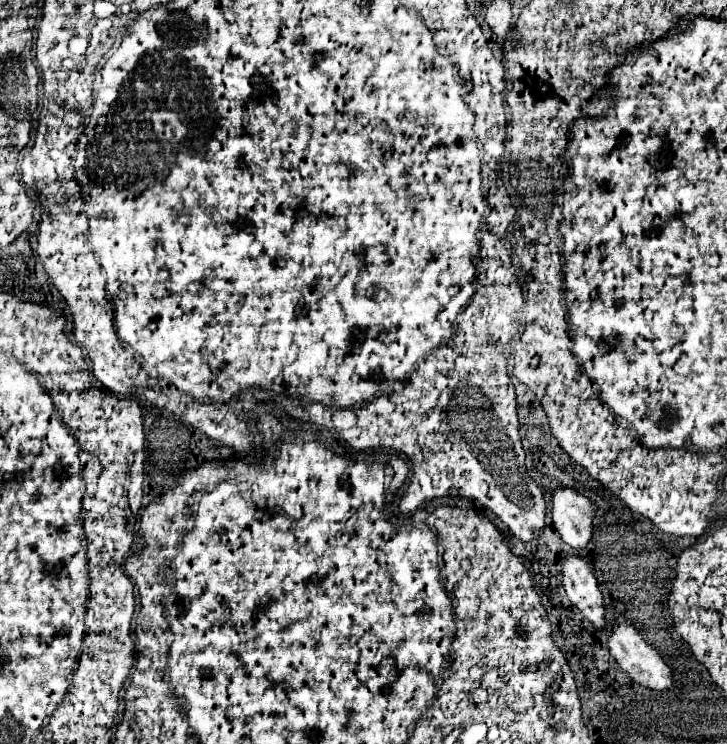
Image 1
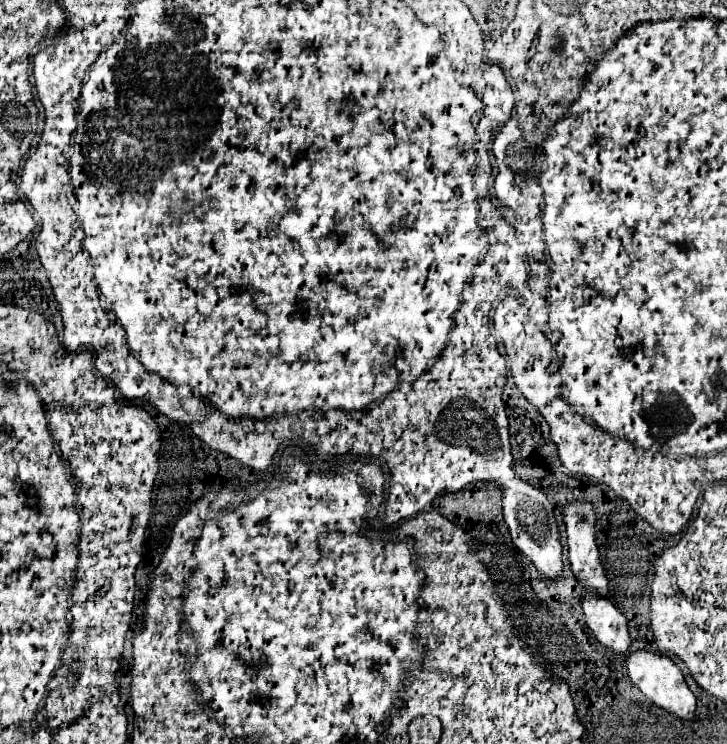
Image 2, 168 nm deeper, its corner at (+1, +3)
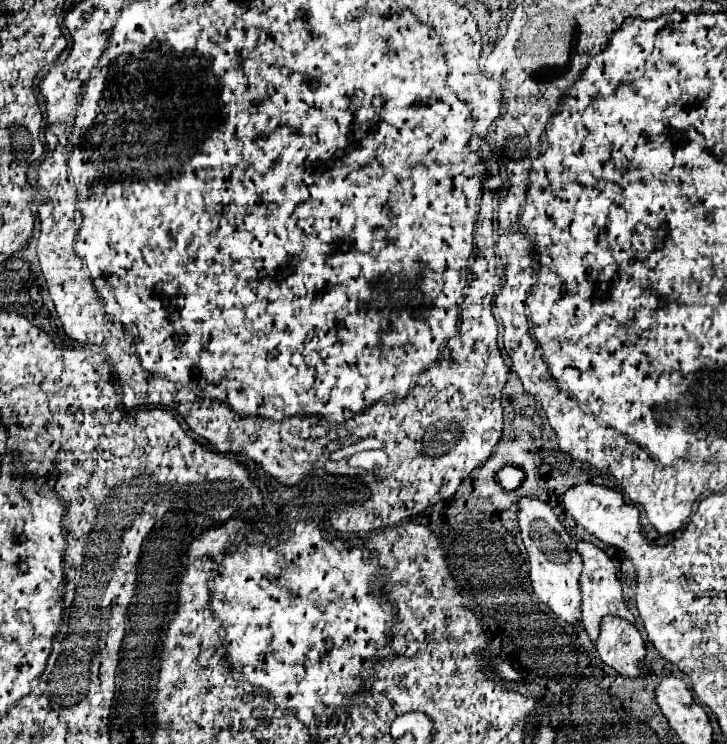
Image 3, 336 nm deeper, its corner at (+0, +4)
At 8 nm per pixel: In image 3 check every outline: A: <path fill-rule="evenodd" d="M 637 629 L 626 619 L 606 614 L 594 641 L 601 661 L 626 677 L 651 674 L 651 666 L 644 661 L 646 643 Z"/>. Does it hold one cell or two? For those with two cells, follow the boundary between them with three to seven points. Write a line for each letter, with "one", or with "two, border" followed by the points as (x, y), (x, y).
A: one

